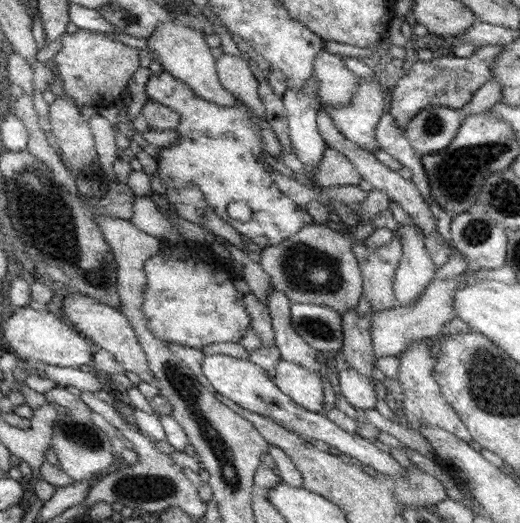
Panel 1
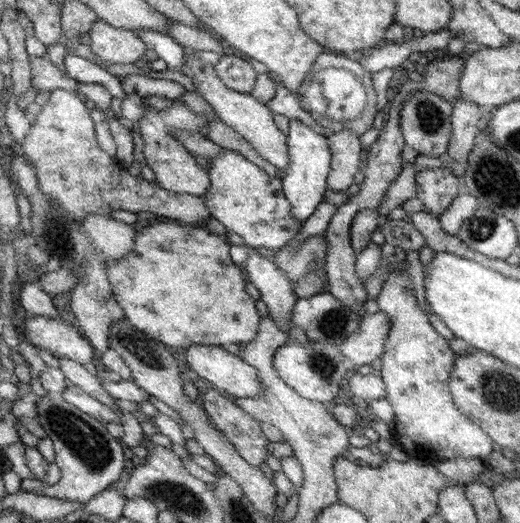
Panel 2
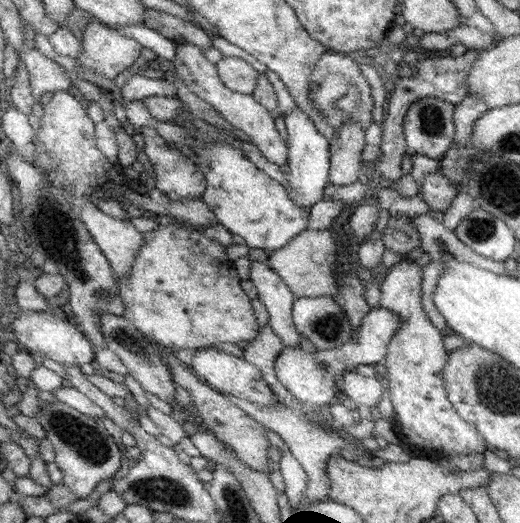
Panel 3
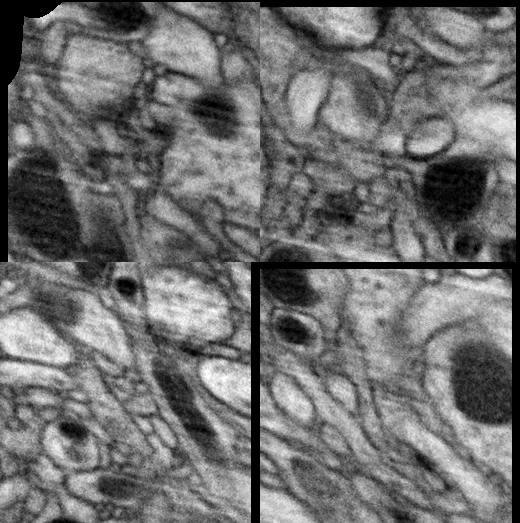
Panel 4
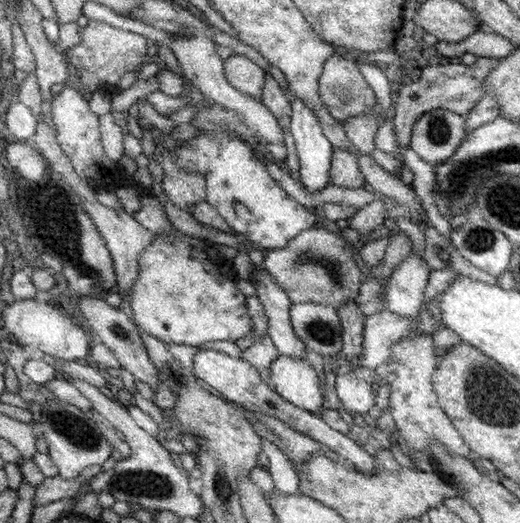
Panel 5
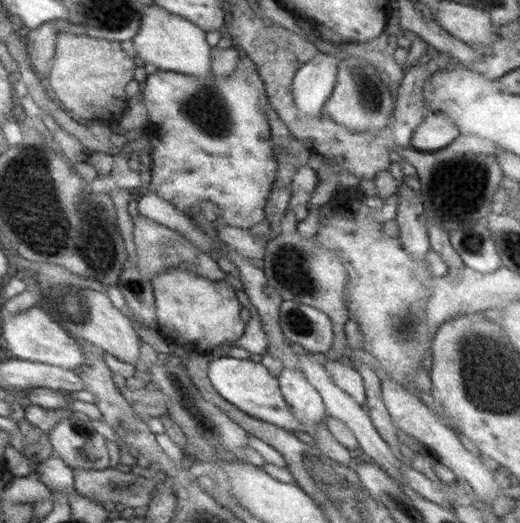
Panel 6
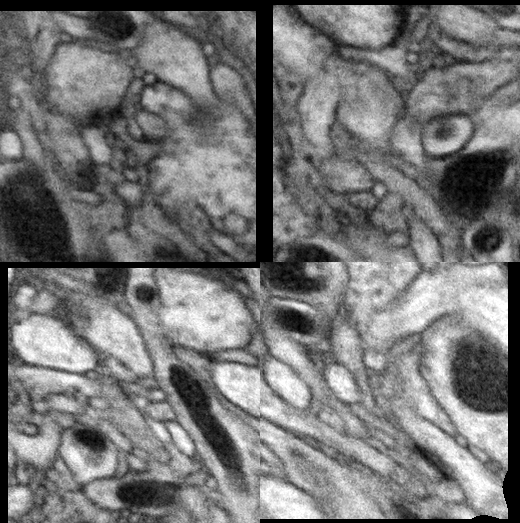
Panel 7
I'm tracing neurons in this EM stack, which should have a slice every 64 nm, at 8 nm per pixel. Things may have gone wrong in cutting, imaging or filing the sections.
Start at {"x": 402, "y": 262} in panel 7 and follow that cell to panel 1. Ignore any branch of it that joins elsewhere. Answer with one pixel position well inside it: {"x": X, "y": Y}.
{"x": 415, "y": 272}

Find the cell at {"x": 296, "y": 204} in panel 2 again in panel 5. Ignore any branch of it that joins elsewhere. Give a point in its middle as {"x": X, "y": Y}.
{"x": 313, "y": 152}

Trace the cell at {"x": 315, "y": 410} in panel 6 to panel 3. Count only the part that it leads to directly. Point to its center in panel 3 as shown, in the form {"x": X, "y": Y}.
{"x": 310, "y": 376}

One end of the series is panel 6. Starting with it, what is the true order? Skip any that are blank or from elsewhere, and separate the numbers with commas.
6, 4, 7, 1, 5, 3, 2

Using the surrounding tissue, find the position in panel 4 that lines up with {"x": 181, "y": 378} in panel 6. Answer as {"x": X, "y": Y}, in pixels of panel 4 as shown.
{"x": 171, "y": 377}

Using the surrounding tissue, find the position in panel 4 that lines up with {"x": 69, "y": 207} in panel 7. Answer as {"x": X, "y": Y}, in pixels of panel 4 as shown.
{"x": 81, "y": 198}

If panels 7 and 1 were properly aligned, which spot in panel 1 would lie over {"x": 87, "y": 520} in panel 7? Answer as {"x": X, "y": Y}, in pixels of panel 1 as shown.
{"x": 79, "y": 514}

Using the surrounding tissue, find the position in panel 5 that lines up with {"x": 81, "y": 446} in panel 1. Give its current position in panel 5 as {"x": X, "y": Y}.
{"x": 74, "y": 439}

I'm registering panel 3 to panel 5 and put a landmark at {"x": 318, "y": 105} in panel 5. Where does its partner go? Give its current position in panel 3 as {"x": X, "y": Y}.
{"x": 312, "y": 103}

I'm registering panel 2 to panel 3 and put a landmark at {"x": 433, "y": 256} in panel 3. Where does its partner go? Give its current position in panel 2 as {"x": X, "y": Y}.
{"x": 433, "y": 256}

